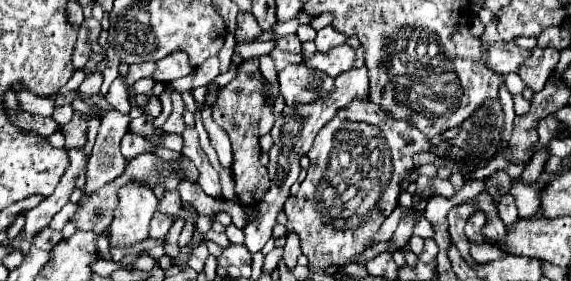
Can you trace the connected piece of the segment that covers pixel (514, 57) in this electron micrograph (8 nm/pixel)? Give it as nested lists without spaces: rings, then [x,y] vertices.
[[[493,19],[493,23],[485,29],[481,41],[483,49],[487,49],[487,65],[491,65],[495,73],[517,73],[521,63],[529,59],[529,51],[499,37],[497,19]]]

